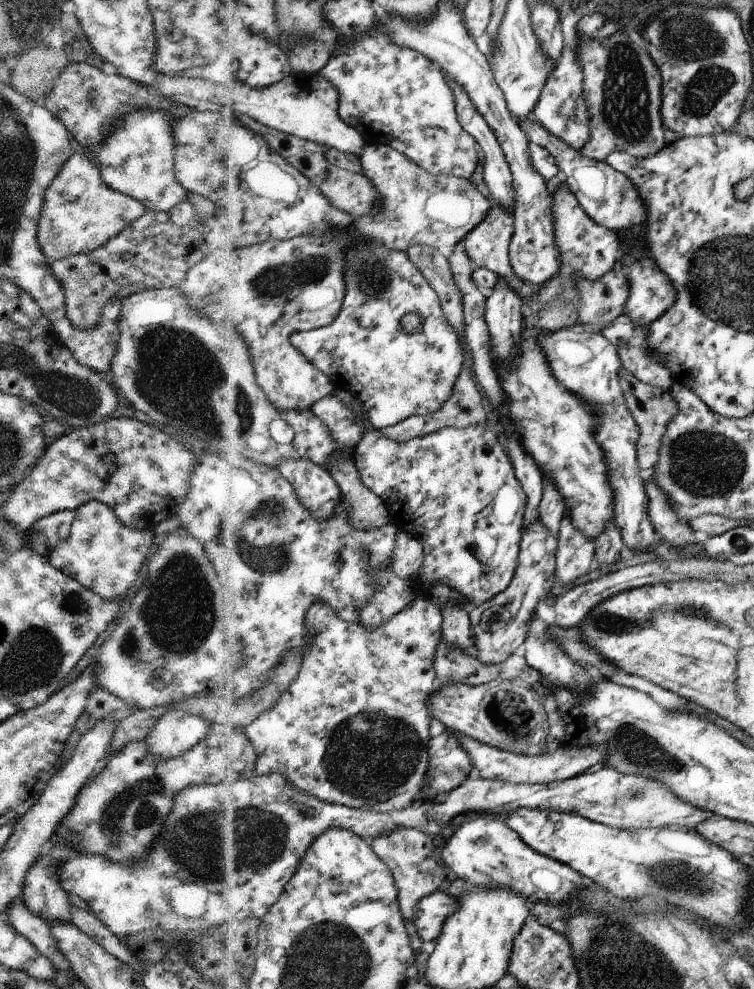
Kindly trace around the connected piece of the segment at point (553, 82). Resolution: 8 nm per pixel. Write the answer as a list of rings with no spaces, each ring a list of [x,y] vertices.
[[[569,41],[562,48],[562,54],[548,76],[541,96],[532,110],[529,118],[532,118],[536,124],[540,124],[548,134],[556,136],[564,144],[568,144],[576,151],[582,150],[584,144],[591,139],[591,117],[588,114],[587,101],[584,100],[584,74],[582,66],[579,65],[577,52]]]

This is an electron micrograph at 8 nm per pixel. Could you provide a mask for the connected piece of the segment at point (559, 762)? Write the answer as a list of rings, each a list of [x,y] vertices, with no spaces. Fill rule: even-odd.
[[[446,729],[450,735],[455,735],[460,740],[461,748],[472,756],[472,767],[475,776],[483,779],[497,779],[509,781],[510,783],[529,783],[541,784],[552,783],[553,781],[564,781],[590,769],[603,766],[604,754],[601,749],[596,746],[577,748],[564,744],[554,753],[543,753],[540,755],[520,755],[507,751],[498,750],[495,747],[484,745],[477,742],[470,736],[460,735],[454,730]]]

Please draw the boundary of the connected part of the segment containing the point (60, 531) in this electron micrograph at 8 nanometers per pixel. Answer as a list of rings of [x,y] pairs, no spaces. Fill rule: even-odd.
[[[59,511],[38,520],[25,531],[27,547],[44,557],[50,557],[60,542],[66,541],[74,523],[76,511]]]

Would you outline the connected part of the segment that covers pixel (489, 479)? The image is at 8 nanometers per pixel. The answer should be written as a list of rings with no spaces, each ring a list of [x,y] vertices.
[[[366,421],[365,428],[369,429],[355,451],[362,479],[384,500],[392,522],[424,544],[423,582],[428,587],[447,585],[460,592],[472,607],[507,591],[515,576],[514,568],[519,567],[518,544],[524,530],[527,494],[496,434],[487,425],[453,426],[400,443],[385,436],[372,421]]]

